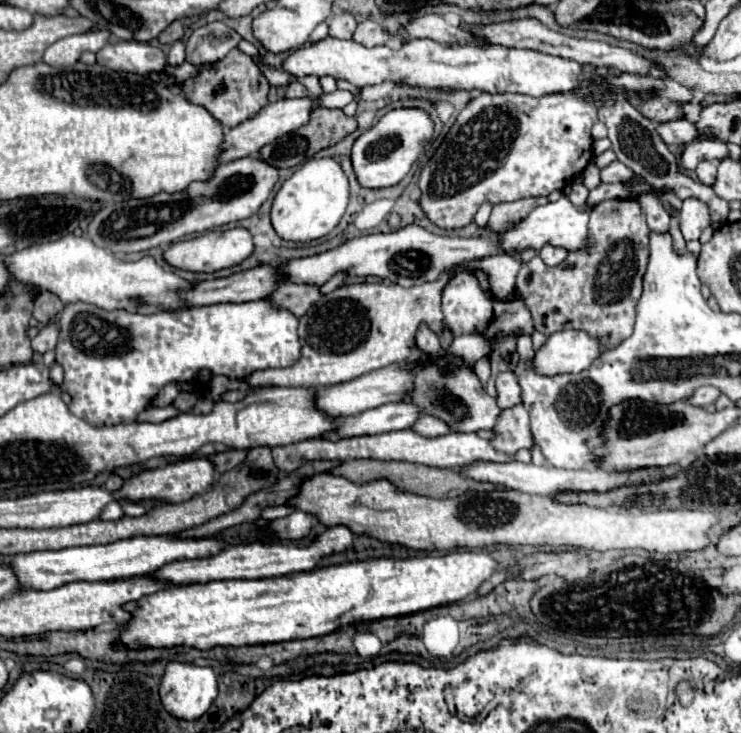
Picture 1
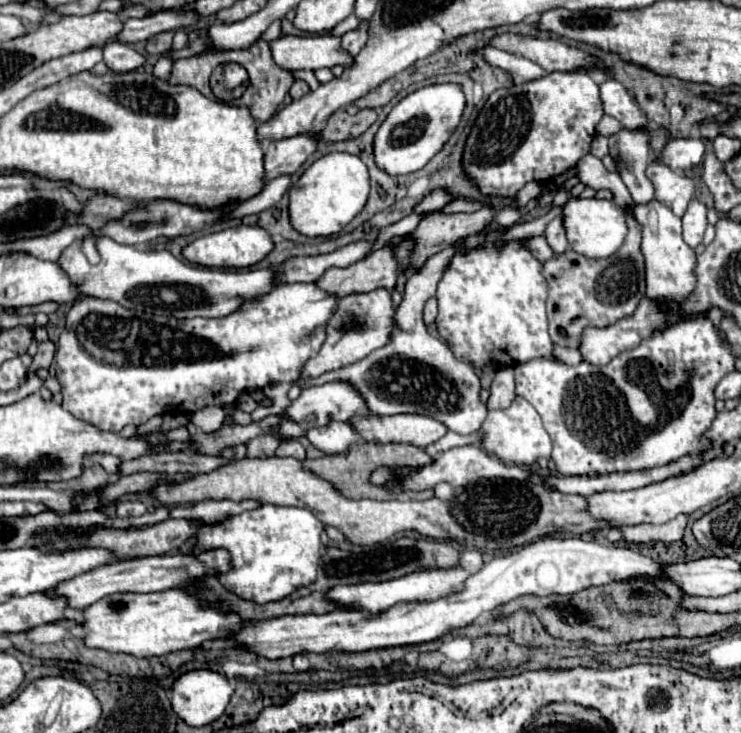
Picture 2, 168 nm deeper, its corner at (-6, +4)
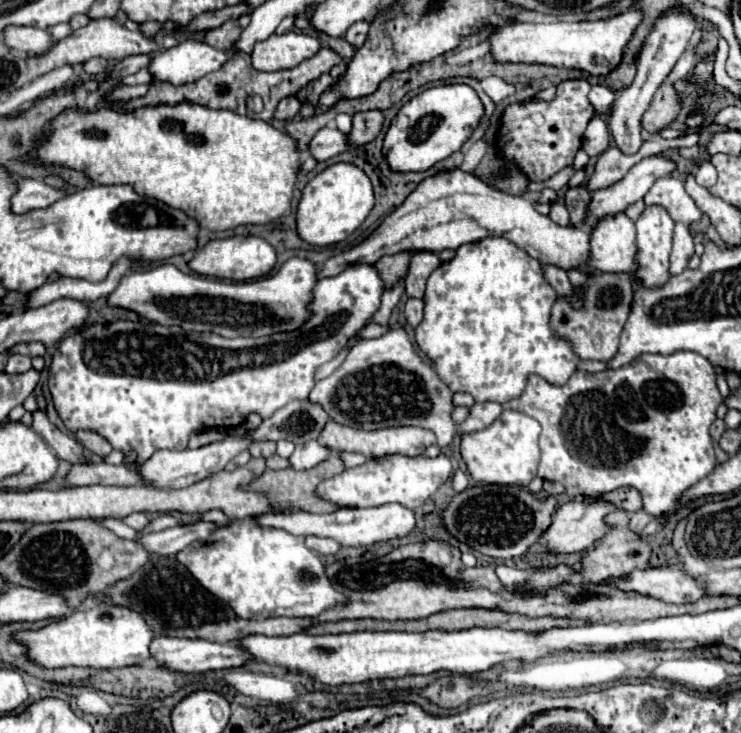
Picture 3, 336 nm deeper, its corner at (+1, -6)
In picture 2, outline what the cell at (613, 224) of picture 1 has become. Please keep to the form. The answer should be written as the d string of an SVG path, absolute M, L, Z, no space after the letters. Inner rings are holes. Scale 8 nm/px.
M627 210L627 238L623 246L607 258L585 258L573 250L553 256L541 264L543 278L547 280L547 316L551 340L559 346L577 348L579 336L585 326L605 328L621 318L631 316L641 298L645 296L645 262L641 254L639 222L631 210Z

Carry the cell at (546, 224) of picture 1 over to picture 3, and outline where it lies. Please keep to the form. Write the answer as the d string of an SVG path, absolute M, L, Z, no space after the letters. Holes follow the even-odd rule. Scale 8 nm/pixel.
M624 214L606 216L590 232L590 264L600 272L628 272L632 274L636 264L636 228L634 222Z

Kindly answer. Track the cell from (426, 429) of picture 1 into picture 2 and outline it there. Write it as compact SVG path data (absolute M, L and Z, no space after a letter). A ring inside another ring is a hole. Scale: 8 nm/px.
M361 414L349 420L367 442L397 442L425 448L447 434L447 426L439 420L421 414L395 414L383 418L363 418Z

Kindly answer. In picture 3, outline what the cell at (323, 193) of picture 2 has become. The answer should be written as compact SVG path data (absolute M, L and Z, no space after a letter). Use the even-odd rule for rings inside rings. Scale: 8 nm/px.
M332 164L322 170L302 192L296 224L298 234L314 246L330 246L350 236L370 214L374 206L374 190L370 178L354 164Z

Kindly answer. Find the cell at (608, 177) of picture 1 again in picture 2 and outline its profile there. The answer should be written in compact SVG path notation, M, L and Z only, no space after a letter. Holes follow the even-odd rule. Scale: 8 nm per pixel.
M651 160L647 164L647 178L655 186L655 198L663 202L667 208L671 208L675 216L681 218L687 210L689 200L695 194L693 180L673 172L671 168L667 168L657 160Z

